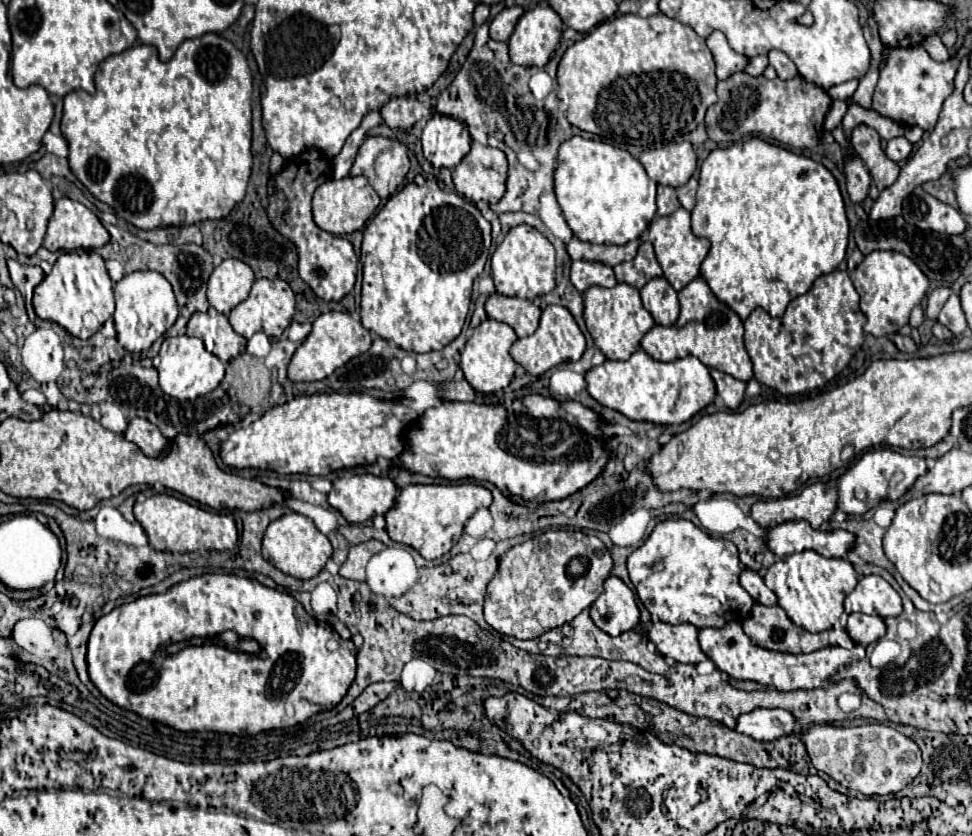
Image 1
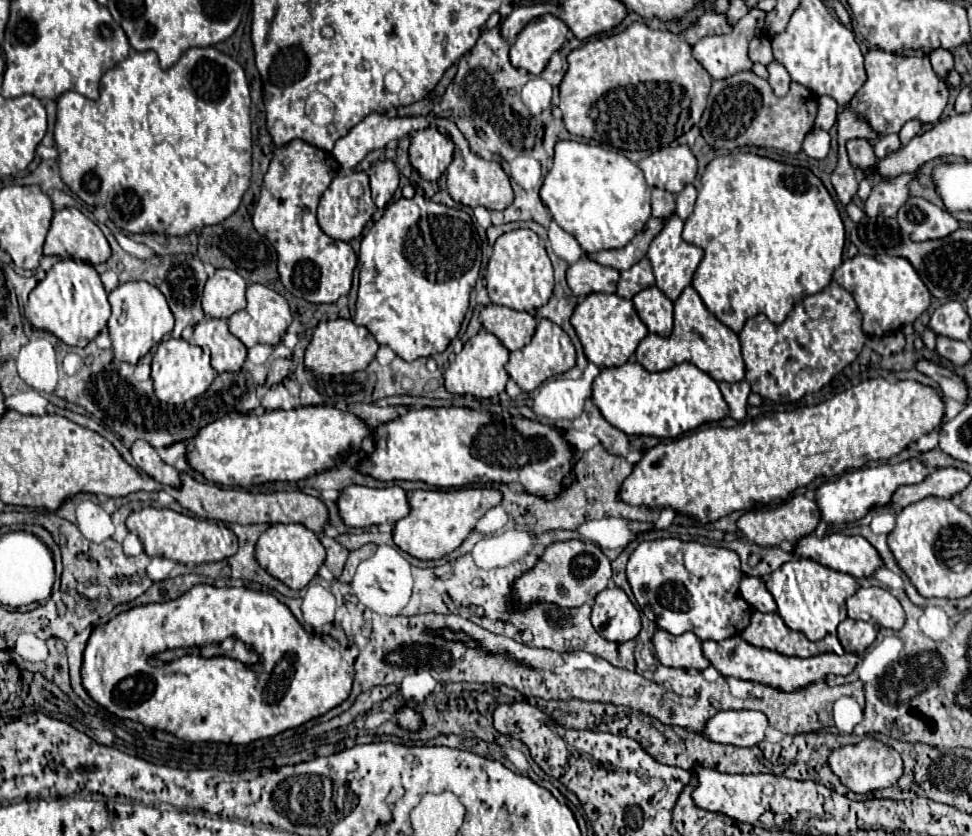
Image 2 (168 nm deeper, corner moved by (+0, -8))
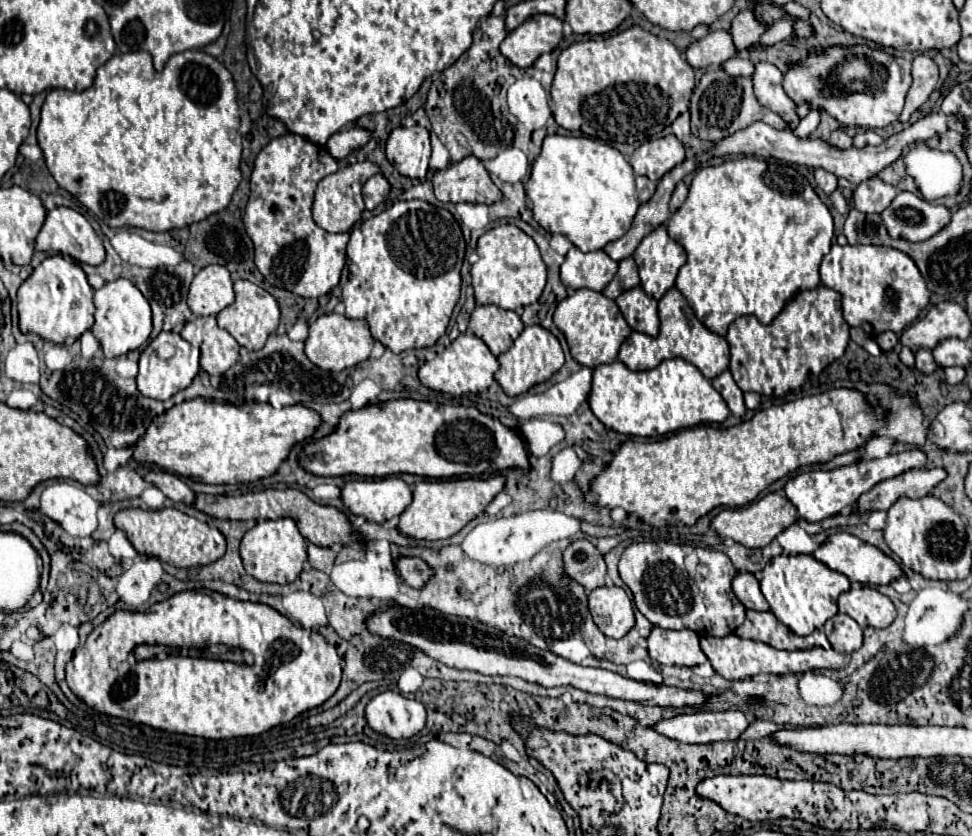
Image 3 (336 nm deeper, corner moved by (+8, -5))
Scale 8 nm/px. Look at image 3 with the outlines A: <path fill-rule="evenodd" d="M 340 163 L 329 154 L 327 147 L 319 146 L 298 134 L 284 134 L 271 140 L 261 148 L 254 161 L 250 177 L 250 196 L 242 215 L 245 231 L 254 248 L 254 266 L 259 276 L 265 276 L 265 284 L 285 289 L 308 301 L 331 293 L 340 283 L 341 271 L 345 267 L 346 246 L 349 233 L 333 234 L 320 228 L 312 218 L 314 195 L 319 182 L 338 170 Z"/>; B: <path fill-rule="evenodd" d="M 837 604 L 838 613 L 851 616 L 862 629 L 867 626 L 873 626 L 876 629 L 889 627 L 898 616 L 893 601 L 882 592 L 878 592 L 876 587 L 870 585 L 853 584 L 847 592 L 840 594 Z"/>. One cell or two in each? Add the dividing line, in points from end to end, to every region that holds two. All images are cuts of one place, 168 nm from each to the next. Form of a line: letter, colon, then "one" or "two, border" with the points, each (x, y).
A: one
B: one

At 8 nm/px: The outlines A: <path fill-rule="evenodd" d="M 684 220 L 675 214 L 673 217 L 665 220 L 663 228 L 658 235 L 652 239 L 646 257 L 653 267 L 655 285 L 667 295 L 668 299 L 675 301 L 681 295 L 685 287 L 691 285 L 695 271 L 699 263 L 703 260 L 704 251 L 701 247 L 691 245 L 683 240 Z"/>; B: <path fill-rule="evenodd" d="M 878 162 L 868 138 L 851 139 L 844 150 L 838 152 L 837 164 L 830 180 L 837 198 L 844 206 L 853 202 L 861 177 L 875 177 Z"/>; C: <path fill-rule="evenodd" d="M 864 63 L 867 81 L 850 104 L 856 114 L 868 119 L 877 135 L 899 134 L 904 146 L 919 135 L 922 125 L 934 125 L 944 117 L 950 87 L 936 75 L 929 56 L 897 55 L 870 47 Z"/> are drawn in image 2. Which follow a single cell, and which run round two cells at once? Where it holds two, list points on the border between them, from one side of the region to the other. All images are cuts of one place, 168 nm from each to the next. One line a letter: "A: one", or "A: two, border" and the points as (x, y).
A: one
B: two, border (844, 149), (850, 164), (861, 176)
C: two, border (921, 125), (916, 119), (908, 120), (900, 128), (899, 133)

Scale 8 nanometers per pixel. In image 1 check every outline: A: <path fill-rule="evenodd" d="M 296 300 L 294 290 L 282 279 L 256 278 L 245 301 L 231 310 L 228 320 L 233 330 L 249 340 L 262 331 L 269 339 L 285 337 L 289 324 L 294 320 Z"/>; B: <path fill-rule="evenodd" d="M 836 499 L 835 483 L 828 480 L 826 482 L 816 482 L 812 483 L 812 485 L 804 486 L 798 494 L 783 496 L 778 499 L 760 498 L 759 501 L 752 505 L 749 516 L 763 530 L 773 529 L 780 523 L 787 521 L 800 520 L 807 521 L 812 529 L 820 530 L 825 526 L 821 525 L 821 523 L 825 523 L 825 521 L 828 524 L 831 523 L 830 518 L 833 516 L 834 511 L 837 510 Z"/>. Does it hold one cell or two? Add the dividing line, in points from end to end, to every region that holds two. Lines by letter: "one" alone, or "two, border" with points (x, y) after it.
A: one
B: one

